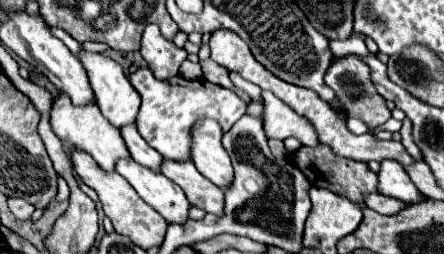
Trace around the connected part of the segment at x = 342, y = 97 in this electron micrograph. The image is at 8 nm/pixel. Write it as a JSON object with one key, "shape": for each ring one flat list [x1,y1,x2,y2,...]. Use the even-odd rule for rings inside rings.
{"shape":[[344,55,344,57,336,57,332,61,332,65,328,67,324,81,328,83,328,87,336,93,336,99,340,101,342,109,346,111,348,117,356,117,362,119,370,129,376,129,380,125,384,125,392,113,386,107,384,97,374,89,374,83,370,79,370,67,358,57,358,55]]}

